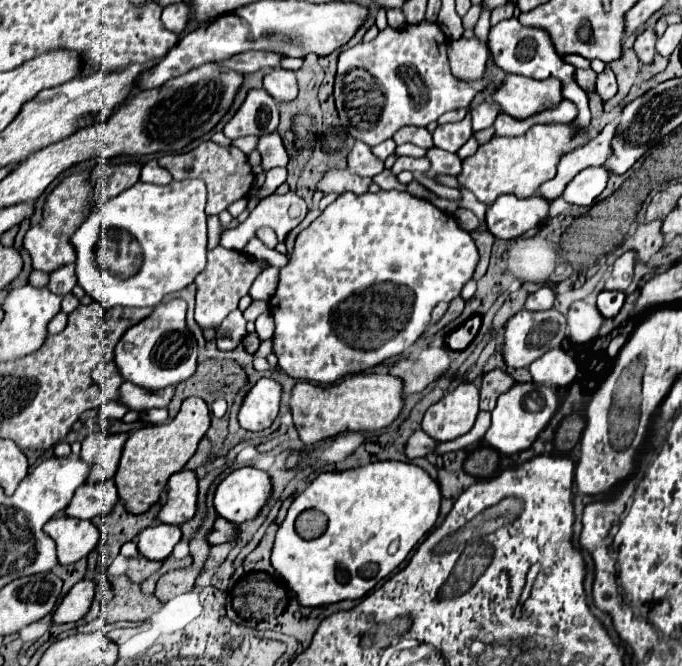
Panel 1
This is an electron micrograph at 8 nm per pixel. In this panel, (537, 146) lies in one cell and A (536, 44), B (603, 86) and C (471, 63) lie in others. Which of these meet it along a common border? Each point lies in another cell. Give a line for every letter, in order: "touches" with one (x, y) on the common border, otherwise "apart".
A: touches (575, 130)
B: apart
C: apart

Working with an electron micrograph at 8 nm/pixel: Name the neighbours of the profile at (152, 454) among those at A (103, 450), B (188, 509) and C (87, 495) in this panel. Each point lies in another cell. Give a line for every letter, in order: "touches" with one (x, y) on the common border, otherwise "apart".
A: touches (121, 456)
B: touches (167, 482)
C: touches (117, 490)

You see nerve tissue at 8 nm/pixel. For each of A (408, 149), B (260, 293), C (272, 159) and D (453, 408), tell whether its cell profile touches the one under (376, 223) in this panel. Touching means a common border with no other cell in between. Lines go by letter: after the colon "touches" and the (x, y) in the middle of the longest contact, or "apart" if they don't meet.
A: apart
B: touches (277, 285)
C: apart
D: apart

